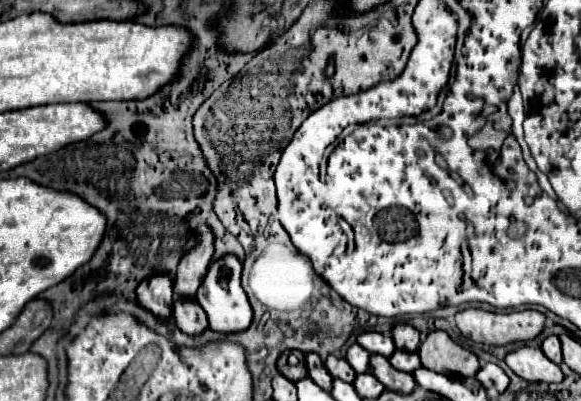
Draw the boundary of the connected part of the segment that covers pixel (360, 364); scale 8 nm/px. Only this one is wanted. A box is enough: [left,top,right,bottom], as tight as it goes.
[346,343,370,373]

